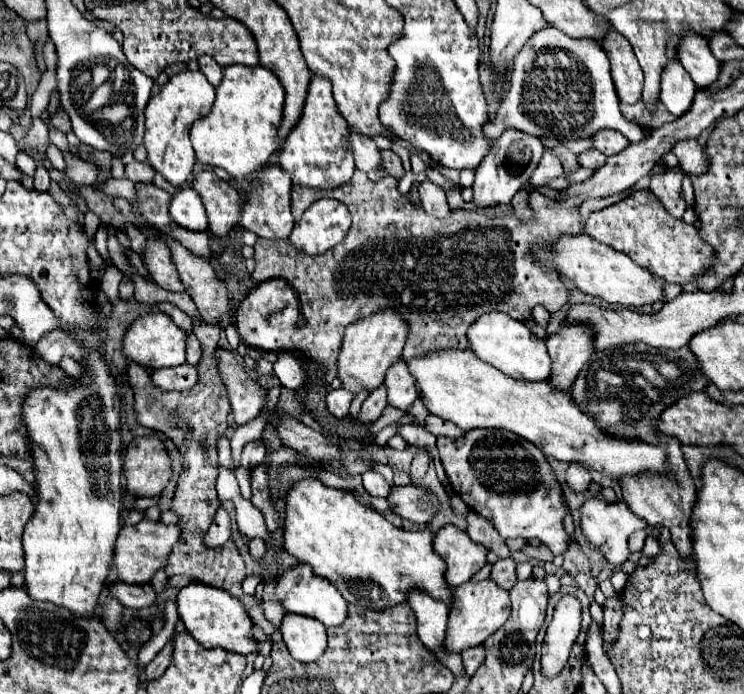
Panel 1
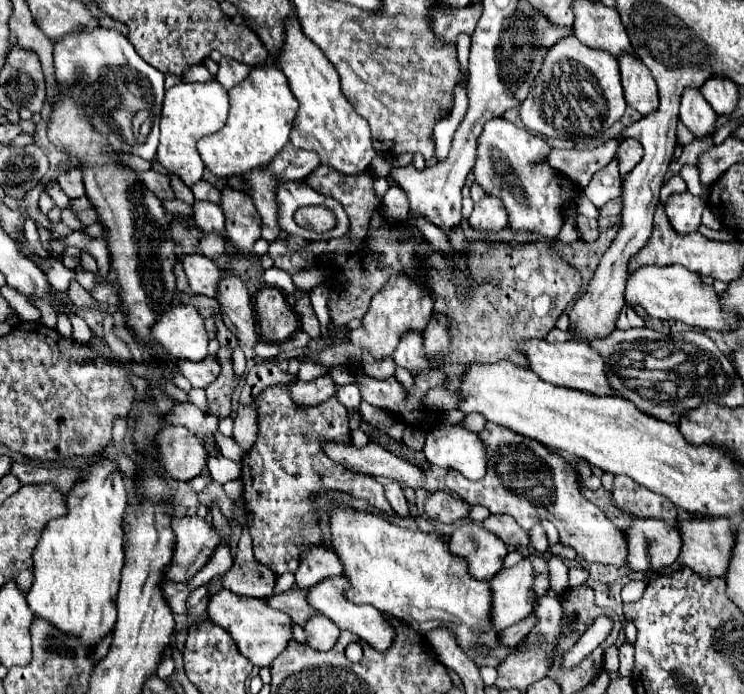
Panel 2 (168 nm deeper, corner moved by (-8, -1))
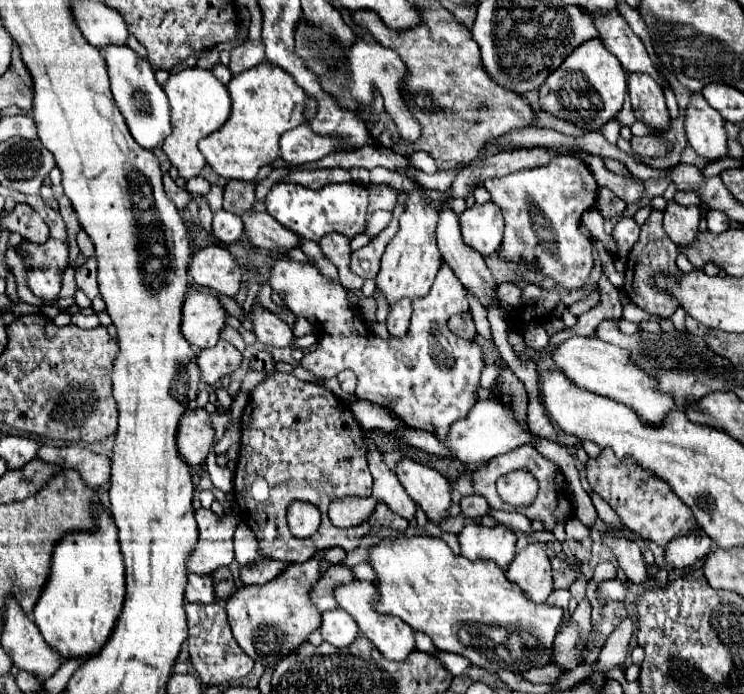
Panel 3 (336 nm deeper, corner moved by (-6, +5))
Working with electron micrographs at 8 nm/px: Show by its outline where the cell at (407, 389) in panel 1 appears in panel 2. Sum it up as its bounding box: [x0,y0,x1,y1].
[391,333,427,371]

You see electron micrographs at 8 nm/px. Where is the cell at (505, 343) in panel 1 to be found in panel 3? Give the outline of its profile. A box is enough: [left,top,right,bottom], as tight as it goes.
[551,335,677,425]

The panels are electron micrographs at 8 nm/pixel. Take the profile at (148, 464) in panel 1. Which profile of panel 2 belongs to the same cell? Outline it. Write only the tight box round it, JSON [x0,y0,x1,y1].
[157,425,207,481]

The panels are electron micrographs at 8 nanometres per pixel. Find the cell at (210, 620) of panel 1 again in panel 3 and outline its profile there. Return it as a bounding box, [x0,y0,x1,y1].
[227,557,321,665]

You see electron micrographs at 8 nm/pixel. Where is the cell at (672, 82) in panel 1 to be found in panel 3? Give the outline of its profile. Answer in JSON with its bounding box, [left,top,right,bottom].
[685,93,727,159]

